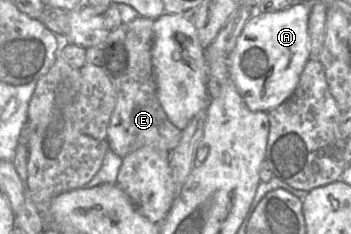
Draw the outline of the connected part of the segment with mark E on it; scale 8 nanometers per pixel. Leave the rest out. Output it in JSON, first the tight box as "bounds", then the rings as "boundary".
{"bounds":[98,16,181,158],"boundary":[[[139,16],[133,21],[122,23],[98,45],[102,51],[100,66],[117,95],[106,139],[109,148],[122,158],[144,146],[171,153],[181,140],[181,130],[169,120],[157,97],[152,62],[153,34],[154,20]]]}

